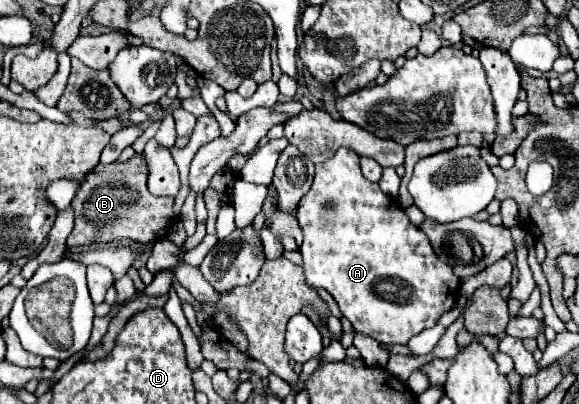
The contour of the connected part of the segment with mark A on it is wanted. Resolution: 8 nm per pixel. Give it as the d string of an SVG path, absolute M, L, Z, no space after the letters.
M339 148L333 158L329 158L327 162L321 162L321 164L315 166L315 180L313 180L313 184L311 184L311 190L301 198L301 202L299 202L299 206L297 206L297 220L299 220L301 232L303 232L303 244L301 244L299 252L301 252L301 256L303 256L303 270L305 270L305 282L307 282L307 286L327 290L327 292L335 298L335 302L337 302L339 310L343 312L343 316L353 324L355 332L361 332L361 334L365 334L365 336L371 336L371 338L375 338L375 340L381 342L381 344L405 344L411 336L419 334L419 332L425 330L425 328L435 326L435 322L441 318L441 314L445 314L447 310L451 310L451 308L455 306L461 284L457 282L457 278L455 278L455 274L453 274L453 270L451 270L451 266L449 266L449 264L443 264L443 262L435 256L435 252L433 252L433 248L431 248L431 244L429 244L429 238L427 238L419 228L415 228L415 226L409 222L409 218L407 218L407 214L403 212L403 208L401 208L397 202L393 202L393 198L387 196L387 194L379 188L379 184L369 182L369 180L361 174L359 156L357 156L353 150Z

